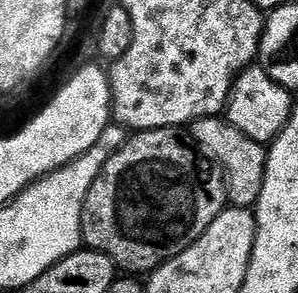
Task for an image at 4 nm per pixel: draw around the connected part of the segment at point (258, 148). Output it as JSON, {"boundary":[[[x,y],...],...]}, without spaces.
{"boundary":[[[224,116],[200,117],[187,129],[197,148],[204,157],[210,157],[225,175],[225,196],[230,206],[249,209],[256,206],[265,182],[265,168],[269,162],[269,154],[262,142],[243,135]]]}

